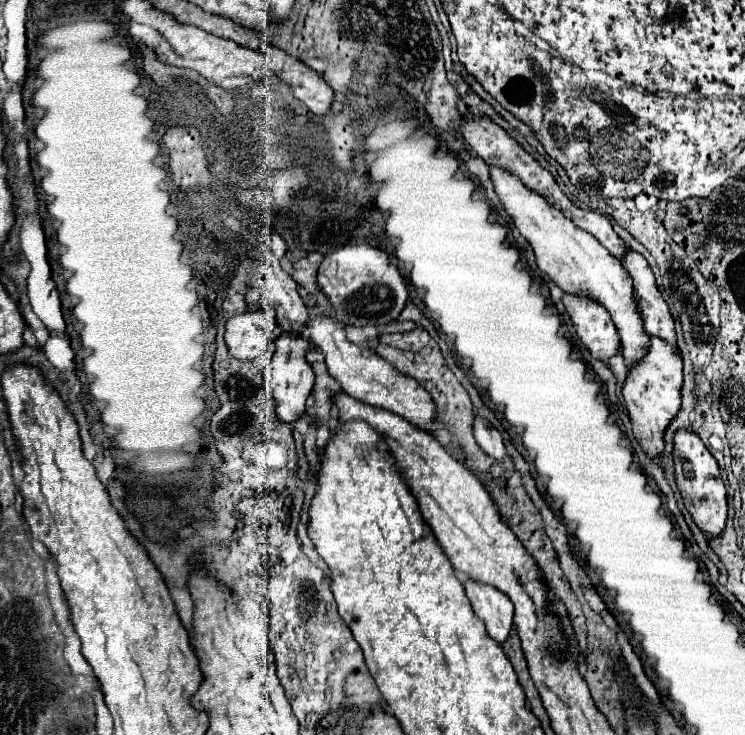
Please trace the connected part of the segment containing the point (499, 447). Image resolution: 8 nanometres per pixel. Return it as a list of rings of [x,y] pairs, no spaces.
[[[476,415],[476,421],[474,421],[474,437],[476,437],[476,443],[480,445],[480,449],[496,459],[496,461],[502,461],[506,457],[506,447],[502,443],[502,435],[480,415]]]

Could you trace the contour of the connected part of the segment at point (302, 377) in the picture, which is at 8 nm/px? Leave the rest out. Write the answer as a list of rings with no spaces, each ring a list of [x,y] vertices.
[[[280,335],[276,339],[276,351],[270,359],[270,367],[263,370],[262,389],[264,395],[274,397],[276,401],[276,415],[280,415],[280,419],[284,421],[294,421],[304,413],[304,403],[306,397],[310,393],[310,389],[314,387],[314,371],[306,359],[306,351],[308,351],[308,339],[304,339],[302,335]]]

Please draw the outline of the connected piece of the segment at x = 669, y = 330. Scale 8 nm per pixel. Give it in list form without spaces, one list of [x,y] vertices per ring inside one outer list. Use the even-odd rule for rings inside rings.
[[[626,247],[620,263],[632,279],[634,303],[636,303],[636,309],[644,323],[644,331],[650,335],[658,335],[666,341],[672,341],[672,345],[676,345],[674,319],[668,311],[666,301],[662,299],[662,295],[656,287],[654,273],[650,271],[646,259],[638,251]]]

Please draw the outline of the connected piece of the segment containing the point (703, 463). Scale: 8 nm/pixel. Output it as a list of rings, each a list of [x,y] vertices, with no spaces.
[[[688,429],[676,431],[672,455],[674,455],[674,467],[676,467],[676,485],[682,493],[684,507],[692,515],[694,523],[706,535],[718,537],[720,531],[724,529],[728,507],[726,507],[726,489],[724,489],[720,469],[718,469],[714,455],[708,451],[708,447],[700,439],[700,435],[696,435],[694,431],[688,431]]]

